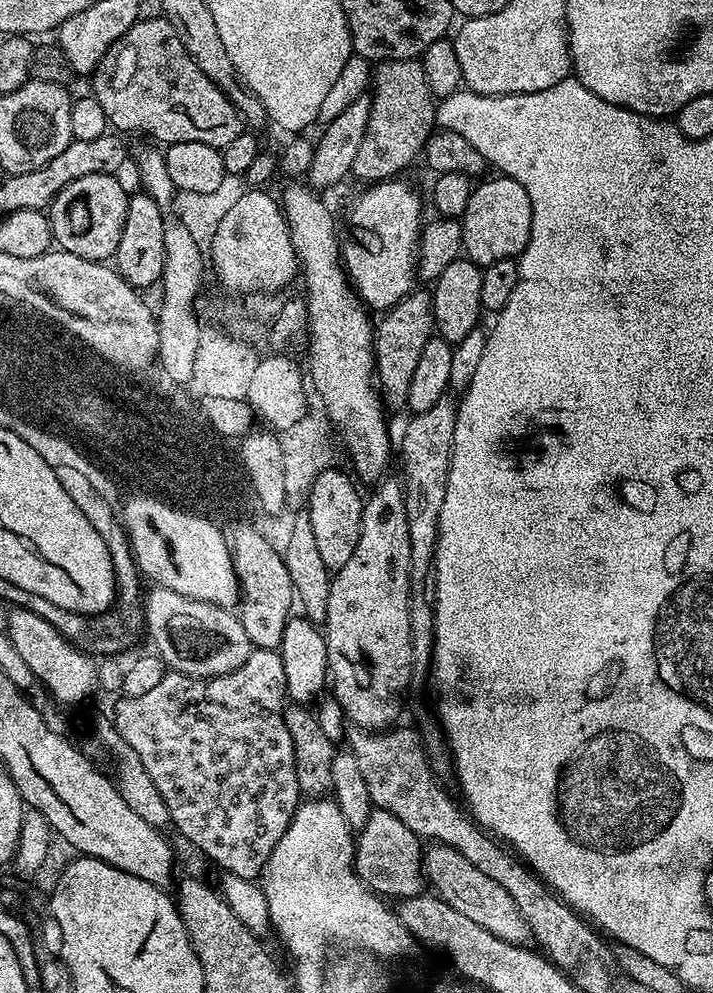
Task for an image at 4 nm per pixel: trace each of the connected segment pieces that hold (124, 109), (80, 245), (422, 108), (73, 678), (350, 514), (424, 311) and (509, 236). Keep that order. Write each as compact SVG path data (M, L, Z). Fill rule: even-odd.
M156 14L153 20L141 18L137 20L134 26L130 26L130 30L120 39L120 43L116 45L114 55L104 56L102 62L98 62L96 71L90 77L90 83L92 83L92 88L90 88L91 95L96 97L98 106L102 106L102 110L106 110L106 118L109 125L120 134L125 134L124 132L144 131L146 135L153 136L156 140L161 140L161 145L164 146L177 144L178 142L206 142L206 146L214 146L223 150L230 142L234 142L234 138L242 135L246 128L240 111L228 101L226 94L222 94L222 90L218 90L218 86L214 86L214 82L210 82L210 78L206 78L206 74L202 74L202 70L198 70L194 58L190 58L190 54L182 42L182 38L174 30L172 23L164 19L163 15L160 14Z
M86 174L78 182L70 182L46 210L52 227L52 239L63 251L78 254L78 258L108 262L115 257L118 242L122 238L122 226L126 226L126 206L130 195L110 174Z
M419 59L377 63L370 84L370 95L370 118L362 146L358 146L358 158L354 158L351 175L367 182L383 182L399 177L400 171L410 167L412 159L415 156L417 159L423 153L429 136L437 127L437 101L430 86L426 86L426 74Z
M13 607L7 616L6 637L23 664L31 670L29 673L43 682L57 703L69 706L93 694L98 684L98 674L91 661L93 659L87 653L69 643L50 622L38 618L38 614L30 614L30 610Z
M327 467L317 472L306 499L310 530L314 530L314 539L318 551L322 554L322 562L326 562L330 570L341 568L346 566L346 562L350 562L354 554L354 546L358 546L358 534L362 530L364 517L364 500L356 489L357 481L347 471L345 472L339 472L336 468L327 469Z
M413 290L381 316L384 317L381 318L380 324L378 320L374 328L374 372L378 377L383 403L389 409L403 409L408 403L410 381L414 378L414 369L418 367L418 358L422 358L426 342L430 342L436 332L431 291Z
M493 175L493 180L485 184L477 183L470 194L470 202L466 202L466 210L462 217L464 226L463 255L475 264L485 265L503 260L516 260L530 242L530 226L532 225L532 207L530 194L514 178Z

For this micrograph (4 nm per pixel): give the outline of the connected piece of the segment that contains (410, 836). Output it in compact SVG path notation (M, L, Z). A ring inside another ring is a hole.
M376 808L370 814L370 818L366 818L366 826L358 829L358 835L355 837L354 843L356 845L356 858L354 861L356 874L373 892L384 898L389 898L388 896L403 898L418 896L425 891L426 877L424 875L422 847L420 848L422 840L421 837L414 834L414 830L410 830L410 826L406 826L406 822L402 822L402 818L394 818L394 814Z

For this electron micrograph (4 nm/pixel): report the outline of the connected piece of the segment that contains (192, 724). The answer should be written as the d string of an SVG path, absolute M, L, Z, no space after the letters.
M257 648L252 651L250 658L246 658L246 662L242 662L242 666L238 666L238 670L209 680L199 680L197 676L187 676L181 672L165 671L162 682L158 682L154 690L137 696L124 696L116 704L116 716L114 715L116 732L122 734L122 738L126 738L126 743L138 753L138 758L142 758L146 774L150 774L154 786L158 786L158 794L162 794L162 802L166 802L170 810L171 827L177 828L175 831L187 838L201 857L209 861L212 859L220 870L238 874L238 878L256 880L263 873L274 846L278 846L278 838L286 834L297 808L302 803L298 778L294 770L294 746L290 742L290 733L287 732L284 721L285 707L286 670L282 670L282 658L279 651L274 648Z

